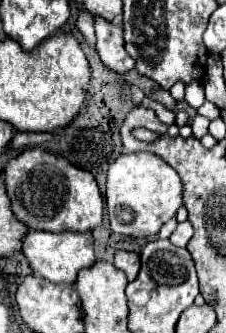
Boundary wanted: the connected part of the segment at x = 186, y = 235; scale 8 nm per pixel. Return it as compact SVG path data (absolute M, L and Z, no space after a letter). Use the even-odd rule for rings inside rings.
M185 221L185 223L179 223L179 225L177 225L177 229L175 229L175 233L171 235L169 241L171 241L175 247L185 247L185 243L191 239L191 235L193 235L193 227L191 227L189 221Z

